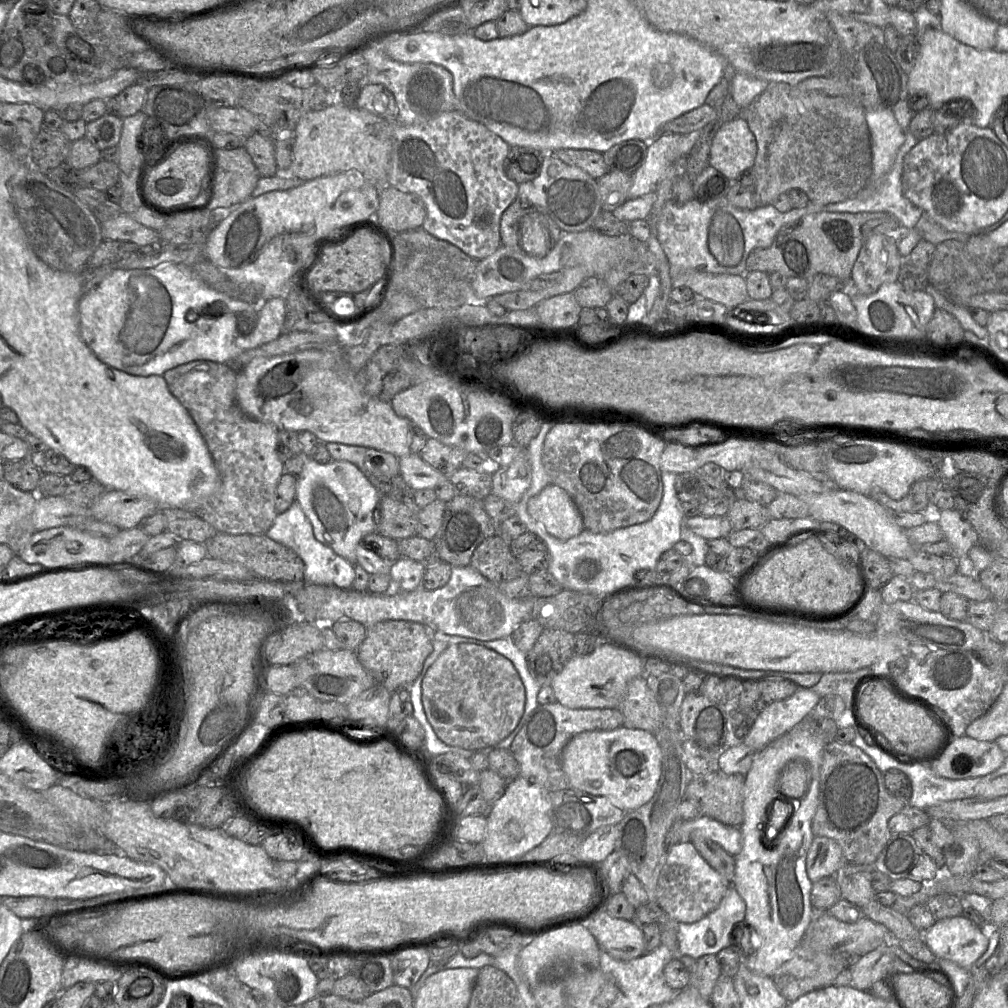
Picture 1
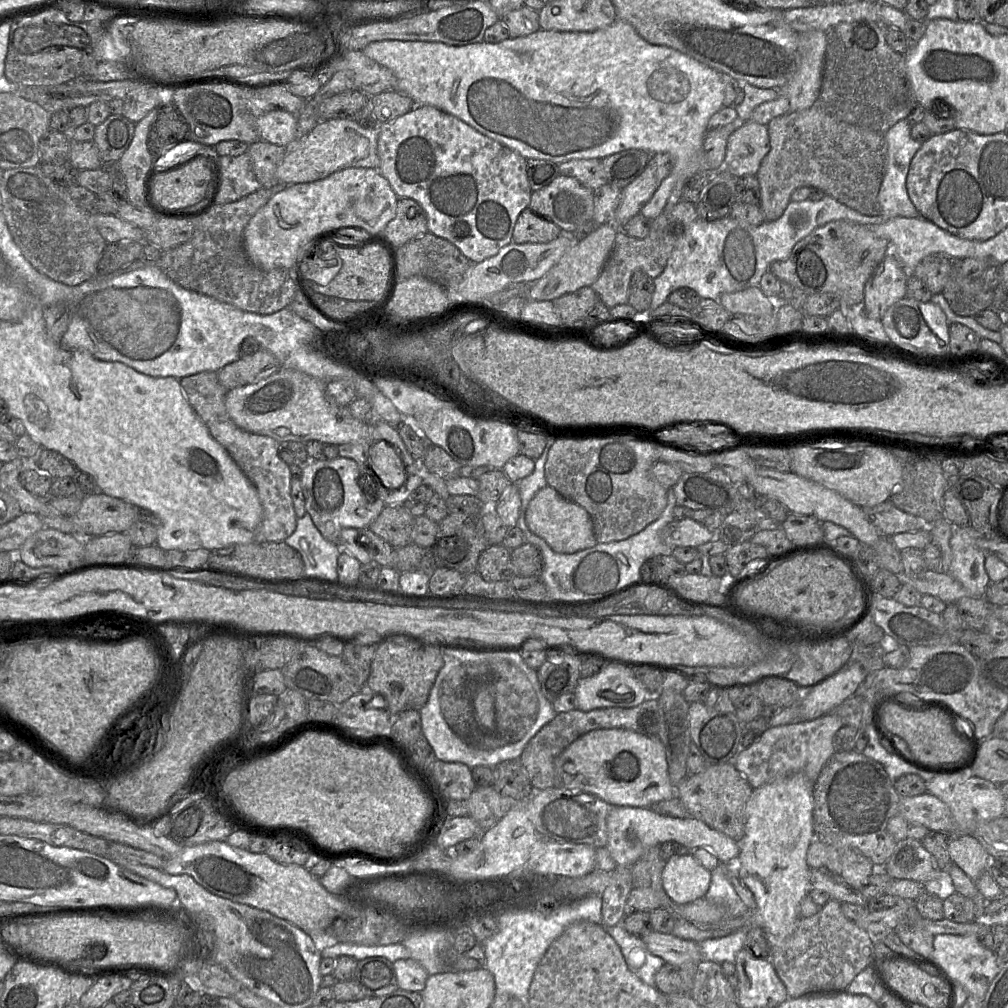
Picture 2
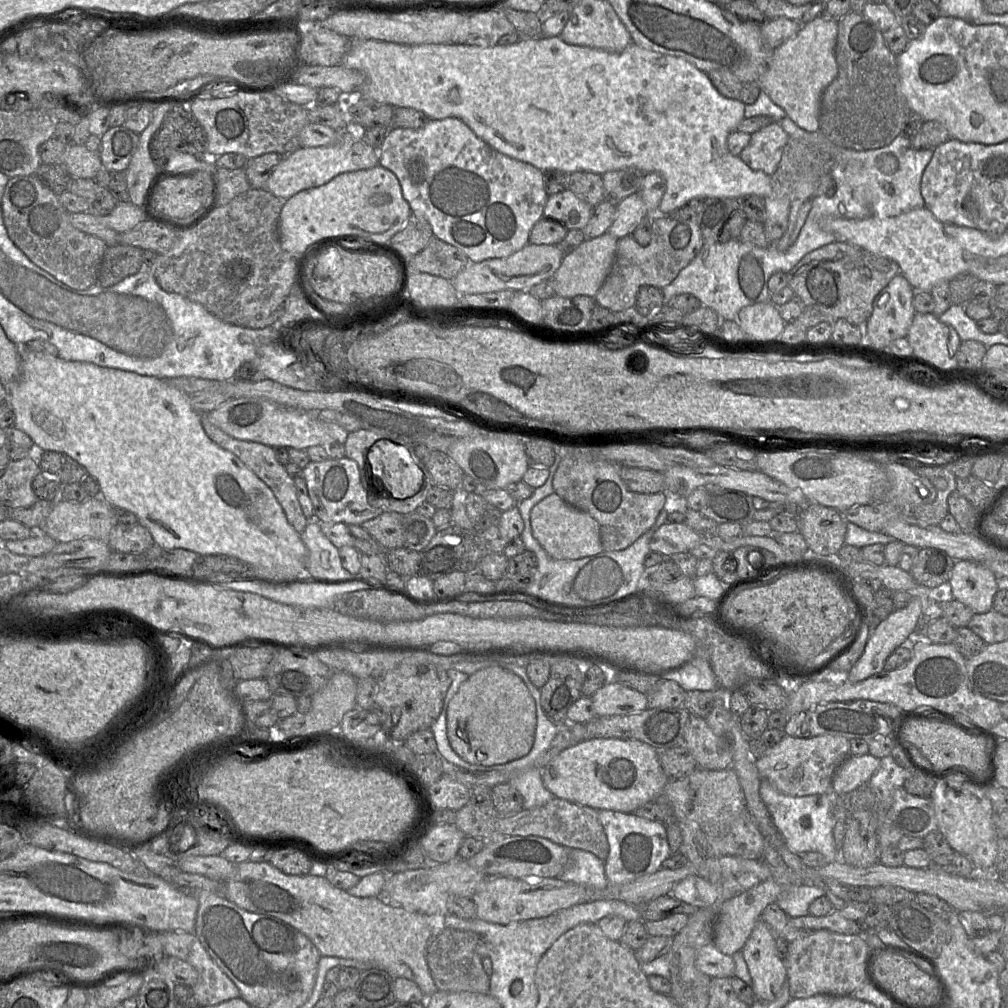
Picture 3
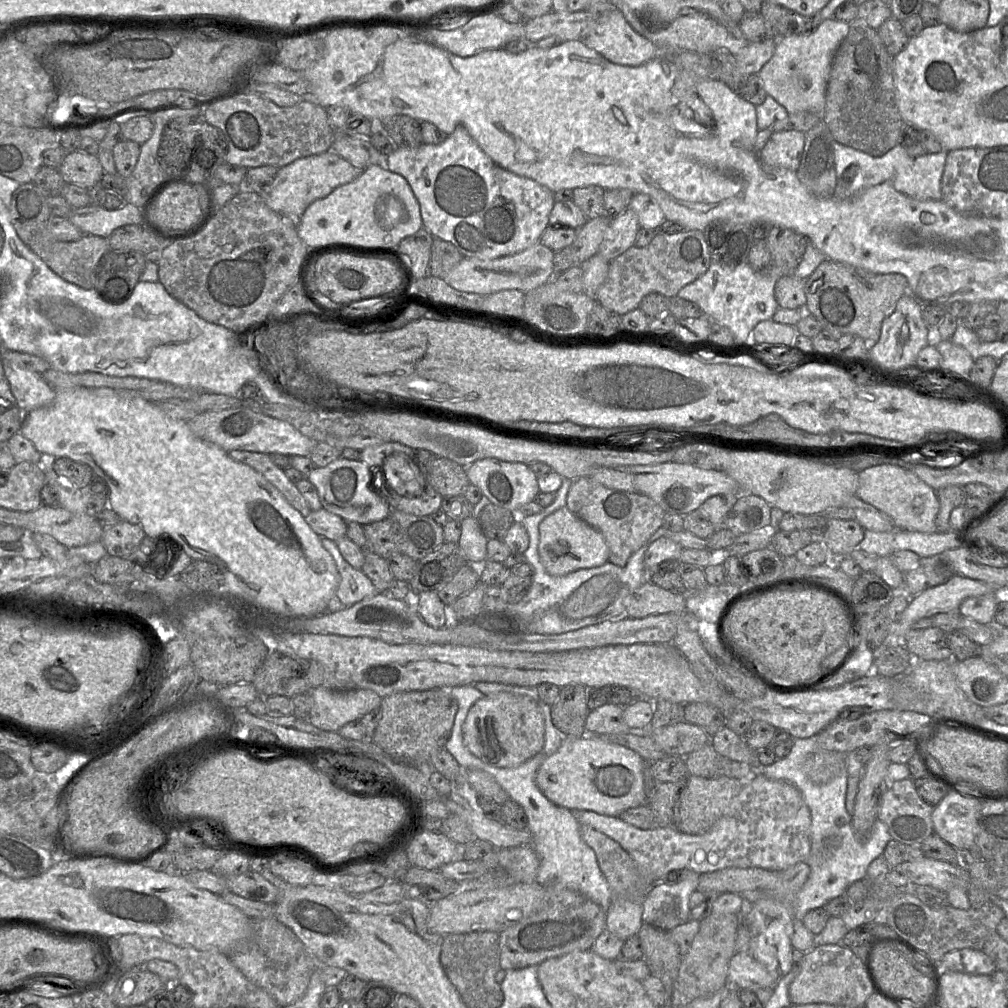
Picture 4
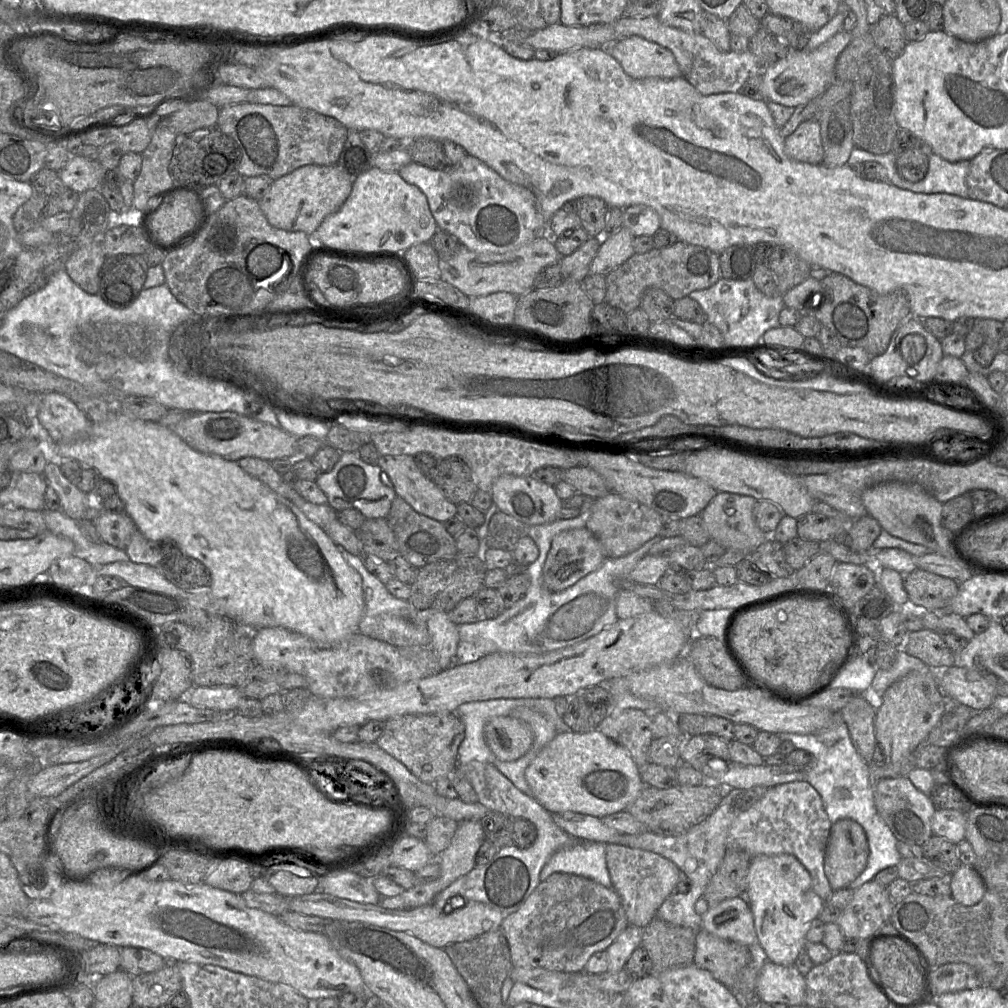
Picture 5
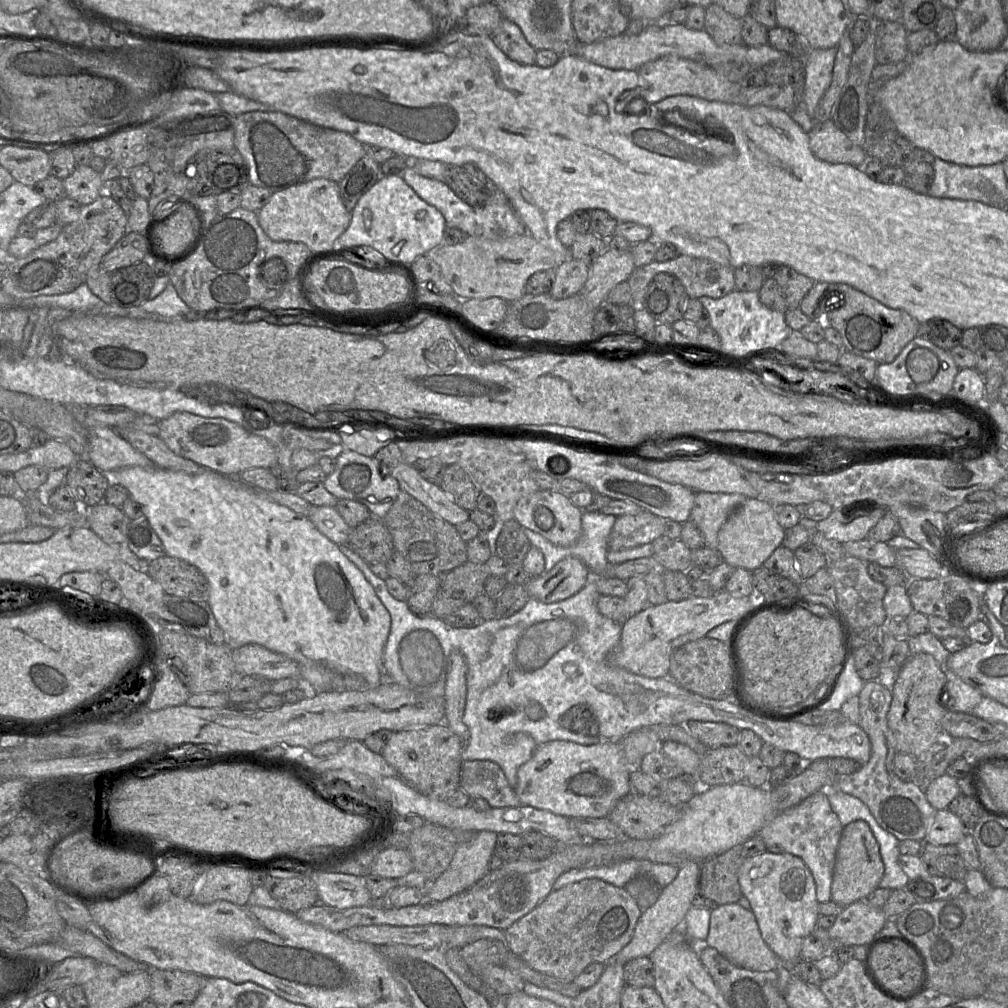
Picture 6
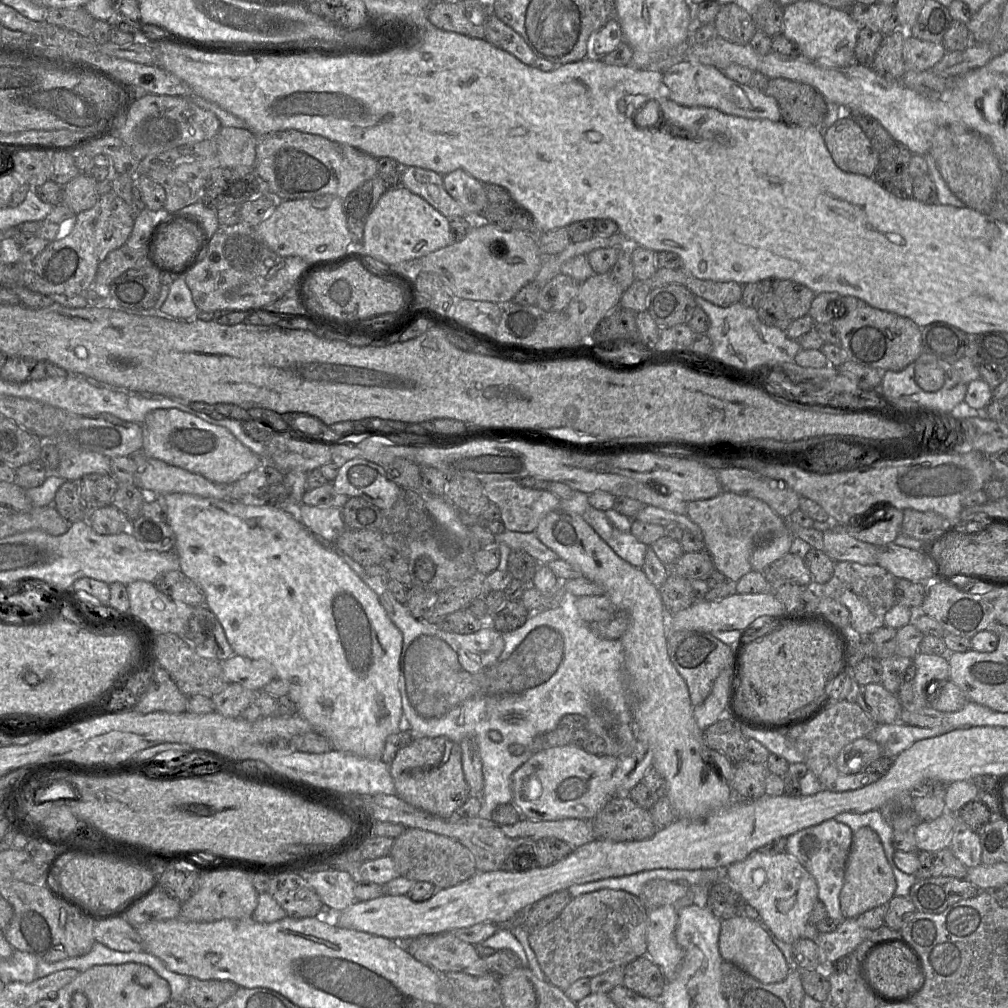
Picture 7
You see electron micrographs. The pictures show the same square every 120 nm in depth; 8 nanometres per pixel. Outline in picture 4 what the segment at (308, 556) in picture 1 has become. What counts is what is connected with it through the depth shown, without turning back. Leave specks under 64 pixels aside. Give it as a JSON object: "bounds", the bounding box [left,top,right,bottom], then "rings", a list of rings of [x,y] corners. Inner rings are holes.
{"bounds":[321,537,379,610],"rings":[[[321,537],[321,542],[333,557],[340,575],[340,583],[335,597],[335,610],[350,607],[366,597],[372,597],[379,593],[362,570],[353,568],[342,557],[336,541]]]}

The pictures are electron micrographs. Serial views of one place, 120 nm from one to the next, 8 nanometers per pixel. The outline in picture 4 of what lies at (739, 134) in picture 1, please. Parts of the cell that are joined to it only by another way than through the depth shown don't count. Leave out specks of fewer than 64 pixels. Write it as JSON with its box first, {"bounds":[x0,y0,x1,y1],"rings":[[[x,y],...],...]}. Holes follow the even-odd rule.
{"bounds":[758,130,805,170],"rings":[[[797,130],[774,132],[758,152],[758,157],[767,166],[796,170],[805,138],[805,133]]]}

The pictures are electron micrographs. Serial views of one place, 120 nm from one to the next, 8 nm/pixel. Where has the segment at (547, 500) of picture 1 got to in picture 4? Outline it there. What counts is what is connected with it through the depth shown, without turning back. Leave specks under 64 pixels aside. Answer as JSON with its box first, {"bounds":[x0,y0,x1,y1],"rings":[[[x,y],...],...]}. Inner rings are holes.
{"bounds":[538,506,610,576],"rings":[[[566,506],[547,515],[539,525],[538,552],[545,570],[553,576],[595,568],[609,561],[610,550],[603,535]]]}

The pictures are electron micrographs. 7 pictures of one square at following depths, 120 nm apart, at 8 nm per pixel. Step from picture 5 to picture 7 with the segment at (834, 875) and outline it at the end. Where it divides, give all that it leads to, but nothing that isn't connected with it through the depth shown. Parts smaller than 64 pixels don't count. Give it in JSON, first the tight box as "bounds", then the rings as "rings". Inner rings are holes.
{"bounds":[840,827,896,918],"rings":[[[861,827],[853,833],[846,861],[844,884],[840,892],[840,907],[844,918],[857,918],[860,914],[879,905],[886,905],[895,895],[896,880],[885,856],[877,833]]]}

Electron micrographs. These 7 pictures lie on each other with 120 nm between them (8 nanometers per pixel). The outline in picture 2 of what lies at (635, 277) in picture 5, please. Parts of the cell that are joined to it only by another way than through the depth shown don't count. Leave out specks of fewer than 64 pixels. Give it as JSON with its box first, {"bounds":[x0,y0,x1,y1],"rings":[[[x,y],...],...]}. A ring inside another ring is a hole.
{"bounds":[591,201,699,308],"rings":[[[679,201],[669,212],[662,212],[651,220],[650,232],[644,239],[628,235],[618,228],[613,250],[600,275],[591,285],[593,290],[609,308],[628,303],[631,277],[635,272],[643,272],[654,279],[659,276],[667,261],[688,227],[699,218],[696,206],[688,201]]]}

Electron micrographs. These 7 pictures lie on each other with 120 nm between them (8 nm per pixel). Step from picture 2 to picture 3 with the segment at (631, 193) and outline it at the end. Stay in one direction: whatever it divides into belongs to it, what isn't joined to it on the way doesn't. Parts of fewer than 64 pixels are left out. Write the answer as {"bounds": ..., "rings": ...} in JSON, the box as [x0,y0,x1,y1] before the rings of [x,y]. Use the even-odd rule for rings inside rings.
{"bounds":[608,192,648,239],"rings":[[[635,192],[624,198],[615,210],[615,219],[608,233],[616,239],[631,236],[639,223],[648,216],[648,209],[640,194]]]}

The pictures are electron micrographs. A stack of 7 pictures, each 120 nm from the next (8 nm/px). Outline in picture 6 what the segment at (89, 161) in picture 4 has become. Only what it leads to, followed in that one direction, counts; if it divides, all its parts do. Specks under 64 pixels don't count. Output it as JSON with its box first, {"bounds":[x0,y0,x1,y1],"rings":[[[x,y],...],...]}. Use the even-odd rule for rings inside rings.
{"bounds":[62,165,103,206],"rings":[[[89,165],[76,166],[73,173],[62,182],[65,195],[81,206],[91,204],[101,195],[103,185],[101,175]]]}

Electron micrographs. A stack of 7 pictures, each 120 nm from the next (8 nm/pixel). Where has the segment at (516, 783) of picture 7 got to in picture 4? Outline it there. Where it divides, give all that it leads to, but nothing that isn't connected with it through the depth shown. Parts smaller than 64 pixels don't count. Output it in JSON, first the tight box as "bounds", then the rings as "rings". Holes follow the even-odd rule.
{"bounds":[536,737,648,816],"rings":[[[597,737],[567,738],[536,774],[536,784],[554,804],[570,811],[619,816],[646,803],[643,771],[648,764],[636,751]]]}

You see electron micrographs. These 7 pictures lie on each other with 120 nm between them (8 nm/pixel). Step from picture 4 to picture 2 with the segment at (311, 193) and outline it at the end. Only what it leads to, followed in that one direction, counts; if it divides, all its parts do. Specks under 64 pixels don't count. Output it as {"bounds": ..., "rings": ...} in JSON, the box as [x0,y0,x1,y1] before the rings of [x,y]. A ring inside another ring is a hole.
{"bounds":[276,118,379,185],"rings":[[[350,118],[322,121],[305,137],[298,137],[285,147],[286,155],[276,177],[279,183],[287,185],[318,181],[345,168],[379,169],[378,129],[365,127]]]}

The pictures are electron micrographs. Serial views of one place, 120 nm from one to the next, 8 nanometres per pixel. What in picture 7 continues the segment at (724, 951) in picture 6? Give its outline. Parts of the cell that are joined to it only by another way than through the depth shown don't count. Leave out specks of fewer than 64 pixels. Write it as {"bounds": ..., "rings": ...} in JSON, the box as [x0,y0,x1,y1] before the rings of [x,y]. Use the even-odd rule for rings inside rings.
{"bounds":[719,913,793,983],"rings":[[[743,913],[721,921],[719,951],[723,960],[735,964],[763,983],[782,981],[793,968],[759,919],[751,919]]]}

